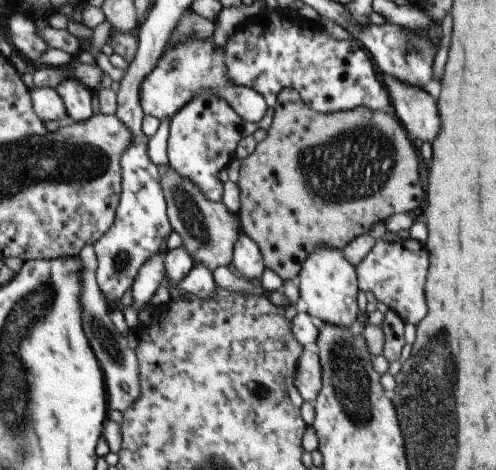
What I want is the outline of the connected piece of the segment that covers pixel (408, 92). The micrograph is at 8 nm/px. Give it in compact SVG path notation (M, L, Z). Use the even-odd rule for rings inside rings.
M383 73L381 80L388 92L393 115L402 124L408 138L431 142L439 130L435 100L421 87L404 83L393 75Z

